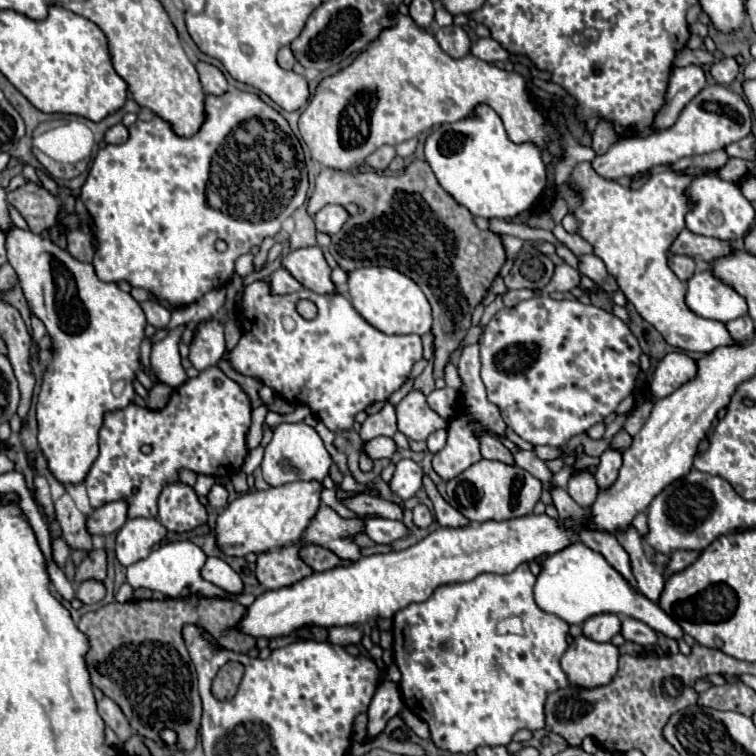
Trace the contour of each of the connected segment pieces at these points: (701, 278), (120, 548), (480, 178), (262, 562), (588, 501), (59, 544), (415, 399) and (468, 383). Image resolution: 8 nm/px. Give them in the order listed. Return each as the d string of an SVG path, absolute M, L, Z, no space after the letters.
M698 270L686 286L686 304L702 318L730 322L748 312L746 300L734 288L714 278L710 270Z
M134 518L118 530L116 558L122 566L130 566L146 558L152 548L166 536L166 528L156 518Z
M478 104L468 118L438 126L426 138L424 148L440 186L474 216L510 220L528 210L546 186L540 148L532 142L514 144L500 116L486 104Z
M290 544L276 552L258 554L256 576L268 590L292 586L292 582L300 582L300 578L306 578L308 574L312 574L312 568L298 558L298 546Z
M580 472L580 474L572 476L568 480L568 494L576 504L580 504L584 508L592 506L592 502L596 502L596 494L598 494L594 476L590 472Z
M52 538L52 560L64 570L66 562L70 558L70 548L62 538Z
M410 390L398 404L398 430L410 440L426 440L432 432L446 428L446 420L440 418L428 404L420 390Z
M478 344L462 348L458 374L460 374L460 378L464 382L464 388L462 388L460 398L458 398L458 408L462 408L462 412L456 412L450 418L448 442L446 442L444 450L434 454L434 460L432 460L432 466L434 466L436 474L442 480L450 480L450 478L458 476L460 472L464 472L468 466L472 466L474 462L478 462L482 458L480 456L480 444L478 444L478 438L474 436L474 432L486 430L486 432L494 432L494 434L504 436L504 430L506 430L506 424L504 424L504 420L500 416L500 410L492 402L488 402L484 384L480 380L480 346Z

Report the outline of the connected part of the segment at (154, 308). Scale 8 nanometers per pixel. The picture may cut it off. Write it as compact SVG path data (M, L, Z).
M146 300L140 304L144 314L146 314L146 322L152 324L154 328L164 328L170 322L170 310L166 310L164 306L160 306L154 300Z

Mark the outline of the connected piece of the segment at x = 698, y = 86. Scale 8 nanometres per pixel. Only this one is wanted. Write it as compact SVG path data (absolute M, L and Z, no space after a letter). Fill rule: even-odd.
M690 64L690 66L682 66L682 68L674 68L670 74L670 84L668 84L668 92L666 92L666 102L660 110L660 114L656 116L654 126L664 130L670 128L678 114L682 112L682 108L706 86L706 74L700 66Z

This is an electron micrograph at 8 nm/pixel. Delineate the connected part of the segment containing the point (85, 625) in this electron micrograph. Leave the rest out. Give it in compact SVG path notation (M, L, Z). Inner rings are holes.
M192 594L190 598L166 598L166 600L132 600L126 604L106 604L96 612L88 612L80 618L78 628L88 636L90 650L86 654L88 672L92 684L100 688L108 698L112 698L128 718L130 726L140 734L154 742L158 742L158 732L164 726L172 726L178 732L178 748L180 750L194 750L198 742L198 728L202 718L202 702L198 696L198 682L196 670L192 666L190 654L182 640L182 626L192 622L200 624L212 642L218 642L224 648L254 648L256 638L236 630L240 618L244 618L246 606L240 606L228 598L204 598L200 594Z

